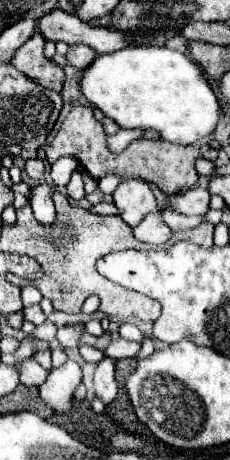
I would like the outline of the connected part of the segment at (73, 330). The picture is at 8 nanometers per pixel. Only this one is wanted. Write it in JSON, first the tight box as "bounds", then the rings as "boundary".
{"bounds":[60,323,84,347],"boundary":[[[70,323],[70,325],[60,327],[60,345],[62,347],[76,347],[82,333],[84,333],[84,323]]]}

